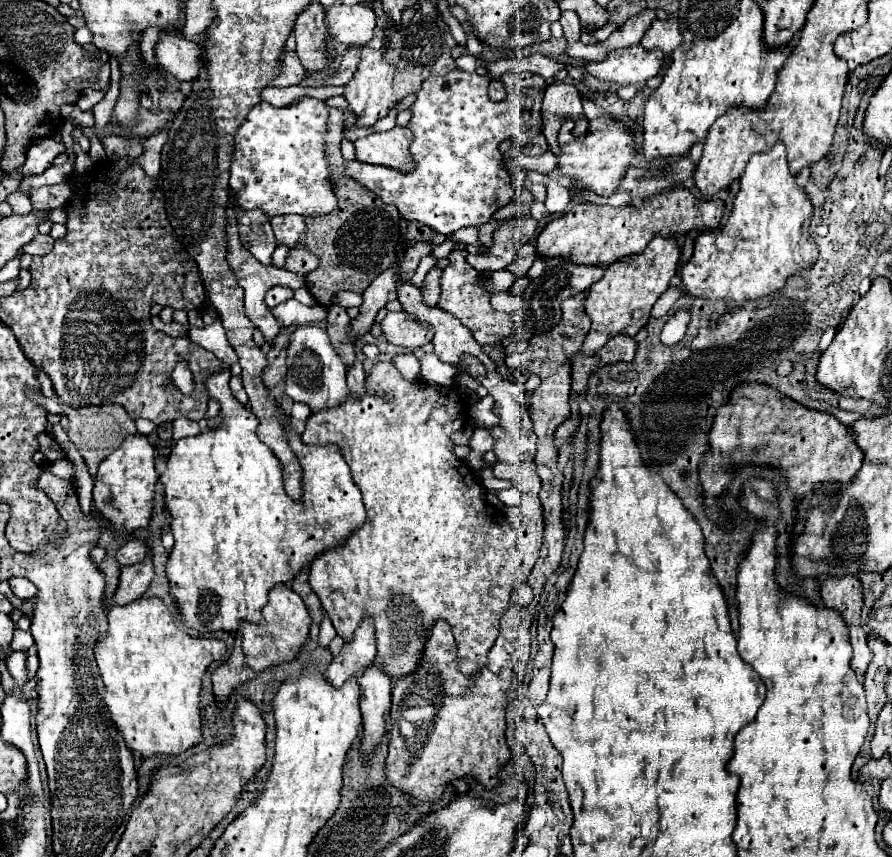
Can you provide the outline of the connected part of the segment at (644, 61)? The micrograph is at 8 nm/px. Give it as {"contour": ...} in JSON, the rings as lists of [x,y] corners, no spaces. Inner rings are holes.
{"contour":[[[640,44],[614,50],[608,54],[604,62],[590,62],[584,66],[588,74],[592,74],[598,80],[614,82],[620,86],[642,86],[646,80],[658,74],[662,66],[662,52],[648,52]]]}

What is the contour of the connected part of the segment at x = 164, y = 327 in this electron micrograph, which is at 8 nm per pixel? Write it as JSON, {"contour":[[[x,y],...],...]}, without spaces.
{"contour":[[[151,316],[150,320],[154,328],[158,331],[168,334],[168,336],[186,336],[188,332],[184,330],[184,326],[180,326],[180,323],[172,322],[165,324],[158,316]]]}

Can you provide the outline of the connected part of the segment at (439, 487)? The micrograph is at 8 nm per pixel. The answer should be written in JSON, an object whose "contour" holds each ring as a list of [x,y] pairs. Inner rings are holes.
{"contour":[[[380,362],[374,364],[372,374],[366,378],[366,398],[356,400],[352,396],[348,396],[348,400],[332,410],[322,410],[318,414],[312,414],[306,422],[306,430],[302,434],[304,444],[314,446],[314,444],[332,444],[338,446],[346,464],[350,466],[352,472],[352,480],[354,484],[360,488],[362,496],[364,496],[364,504],[366,504],[366,524],[350,538],[346,540],[344,546],[336,548],[336,550],[328,550],[324,554],[320,554],[314,564],[310,566],[310,588],[316,592],[316,596],[322,602],[324,612],[328,614],[328,618],[332,620],[338,636],[344,638],[344,642],[352,640],[354,630],[360,626],[360,620],[364,620],[364,616],[372,616],[374,618],[374,628],[376,628],[376,644],[378,644],[378,660],[380,664],[384,664],[384,672],[388,672],[388,676],[392,676],[392,680],[398,680],[402,676],[408,676],[416,670],[418,662],[420,662],[420,652],[424,652],[424,640],[428,640],[428,628],[432,628],[432,624],[436,620],[446,620],[452,626],[452,634],[456,638],[456,646],[458,646],[458,666],[462,668],[464,674],[468,674],[468,678],[474,678],[476,672],[480,668],[484,668],[488,664],[488,652],[496,642],[498,636],[498,626],[500,626],[500,618],[508,608],[510,602],[510,590],[512,590],[512,580],[514,580],[514,572],[520,566],[520,558],[516,552],[516,528],[506,522],[506,518],[498,518],[498,510],[492,506],[486,506],[486,490],[480,488],[478,478],[472,474],[472,470],[468,468],[468,464],[460,458],[454,456],[452,446],[454,442],[450,440],[450,434],[460,430],[466,424],[466,402],[462,402],[460,394],[456,394],[452,388],[444,388],[444,386],[436,386],[436,384],[410,384],[402,378],[402,374],[396,370],[394,364],[390,362]],[[374,392],[386,392],[386,394],[394,394],[392,400],[382,400],[382,398],[374,398]]]}

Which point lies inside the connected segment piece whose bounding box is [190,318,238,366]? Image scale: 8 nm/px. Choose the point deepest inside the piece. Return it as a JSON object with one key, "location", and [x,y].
{"location":[213,338]}

